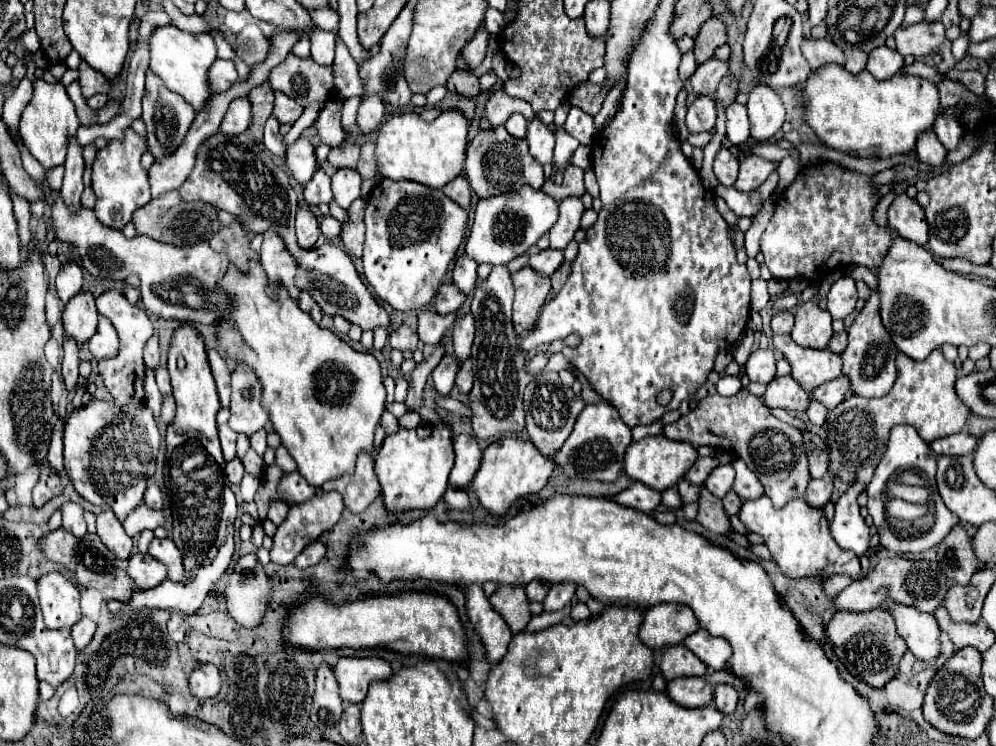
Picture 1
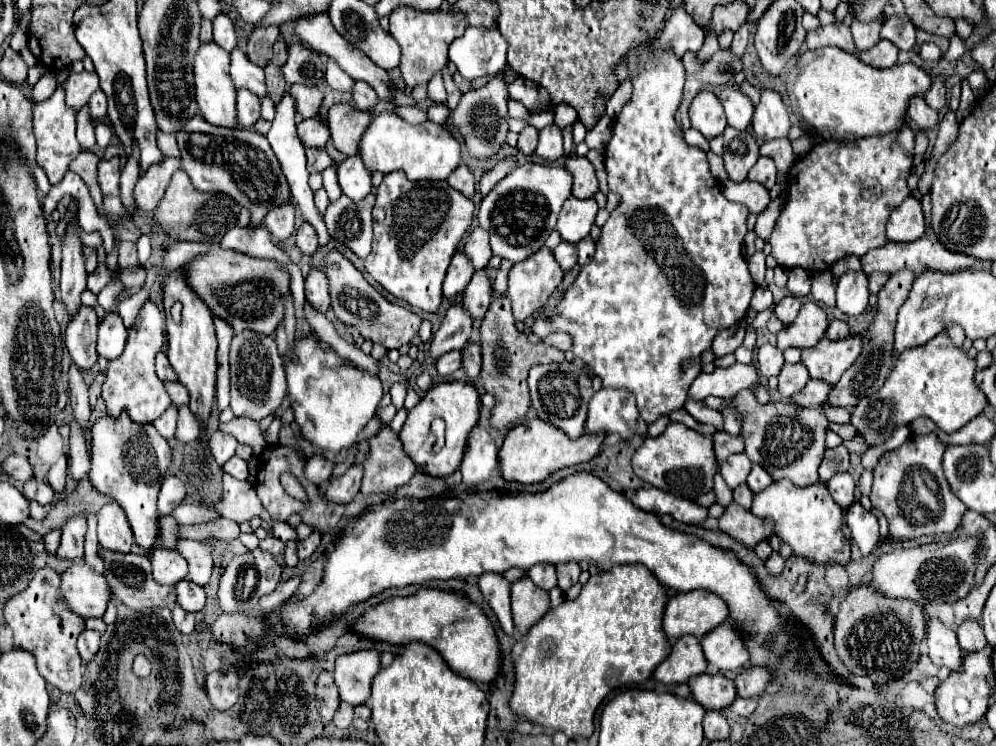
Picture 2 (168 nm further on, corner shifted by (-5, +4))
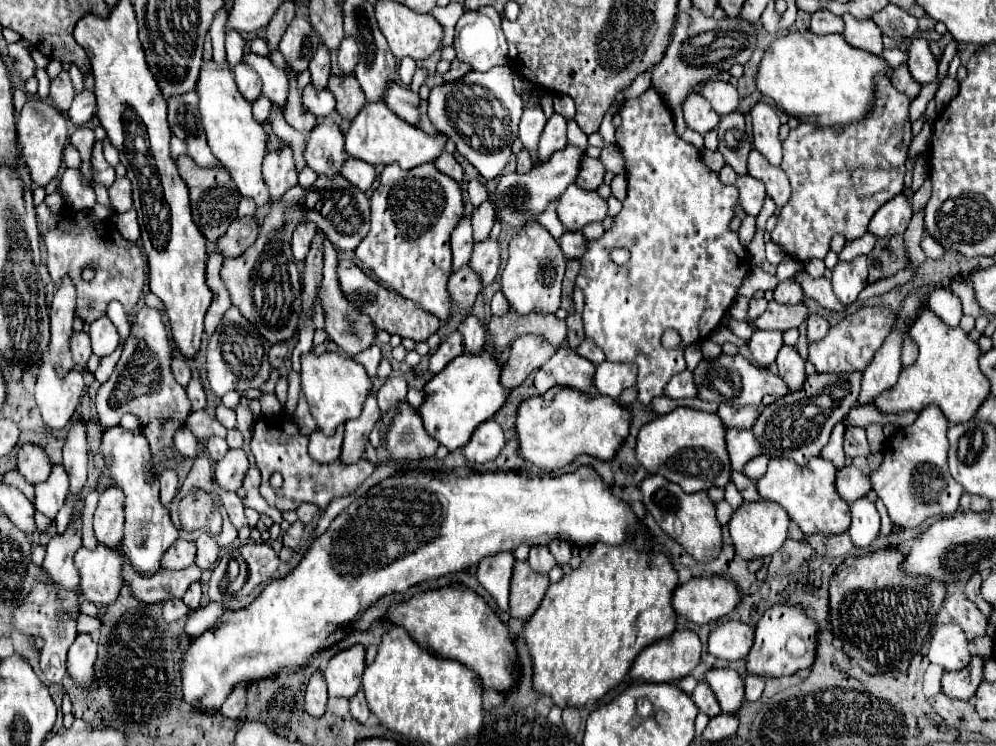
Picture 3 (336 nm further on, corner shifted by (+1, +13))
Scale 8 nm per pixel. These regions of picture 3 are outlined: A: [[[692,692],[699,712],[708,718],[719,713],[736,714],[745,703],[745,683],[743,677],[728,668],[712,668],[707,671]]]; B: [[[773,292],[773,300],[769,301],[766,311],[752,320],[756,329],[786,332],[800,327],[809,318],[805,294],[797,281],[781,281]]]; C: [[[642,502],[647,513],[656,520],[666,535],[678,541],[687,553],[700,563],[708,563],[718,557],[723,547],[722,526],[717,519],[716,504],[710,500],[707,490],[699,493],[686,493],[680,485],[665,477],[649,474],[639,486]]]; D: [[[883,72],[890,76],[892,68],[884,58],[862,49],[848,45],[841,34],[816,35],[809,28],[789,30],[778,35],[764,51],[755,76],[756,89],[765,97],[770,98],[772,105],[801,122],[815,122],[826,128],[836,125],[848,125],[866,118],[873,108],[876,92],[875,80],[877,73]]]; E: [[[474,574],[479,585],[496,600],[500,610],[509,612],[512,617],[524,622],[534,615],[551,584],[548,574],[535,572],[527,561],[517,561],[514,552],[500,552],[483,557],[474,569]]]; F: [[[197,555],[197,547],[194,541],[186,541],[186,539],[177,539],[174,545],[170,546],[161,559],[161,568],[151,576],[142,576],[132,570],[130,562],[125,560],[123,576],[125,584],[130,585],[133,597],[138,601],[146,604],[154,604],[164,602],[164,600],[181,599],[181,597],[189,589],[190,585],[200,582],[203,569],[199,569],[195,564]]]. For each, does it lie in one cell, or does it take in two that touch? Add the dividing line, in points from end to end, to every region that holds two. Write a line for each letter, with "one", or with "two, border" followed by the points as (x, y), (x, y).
A: two, border (703, 680), (713, 692), (722, 712)
B: two, border (773, 300), (787, 305), (803, 302)
C: one
D: one
E: two, border (516, 560), (513, 564), (510, 578), (509, 611)
F: two, border (195, 564), (181, 569), (161, 568)

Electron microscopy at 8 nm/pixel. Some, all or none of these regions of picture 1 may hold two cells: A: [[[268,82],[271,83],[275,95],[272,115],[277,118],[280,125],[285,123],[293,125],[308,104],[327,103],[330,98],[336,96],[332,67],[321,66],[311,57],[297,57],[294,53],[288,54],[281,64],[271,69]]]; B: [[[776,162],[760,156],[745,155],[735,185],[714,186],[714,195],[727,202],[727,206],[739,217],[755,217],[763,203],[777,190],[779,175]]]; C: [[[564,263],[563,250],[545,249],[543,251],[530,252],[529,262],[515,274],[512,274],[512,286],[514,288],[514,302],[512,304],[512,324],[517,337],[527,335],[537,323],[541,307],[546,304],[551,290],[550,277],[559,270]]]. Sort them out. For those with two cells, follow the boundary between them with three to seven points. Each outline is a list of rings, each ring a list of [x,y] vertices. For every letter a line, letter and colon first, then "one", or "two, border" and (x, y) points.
A: two, border (274, 91), (278, 90), (286, 93), (303, 107)
B: two, border (775, 171), (754, 189), (745, 191), (733, 185)
C: two, border (528, 265), (539, 272), (549, 277)

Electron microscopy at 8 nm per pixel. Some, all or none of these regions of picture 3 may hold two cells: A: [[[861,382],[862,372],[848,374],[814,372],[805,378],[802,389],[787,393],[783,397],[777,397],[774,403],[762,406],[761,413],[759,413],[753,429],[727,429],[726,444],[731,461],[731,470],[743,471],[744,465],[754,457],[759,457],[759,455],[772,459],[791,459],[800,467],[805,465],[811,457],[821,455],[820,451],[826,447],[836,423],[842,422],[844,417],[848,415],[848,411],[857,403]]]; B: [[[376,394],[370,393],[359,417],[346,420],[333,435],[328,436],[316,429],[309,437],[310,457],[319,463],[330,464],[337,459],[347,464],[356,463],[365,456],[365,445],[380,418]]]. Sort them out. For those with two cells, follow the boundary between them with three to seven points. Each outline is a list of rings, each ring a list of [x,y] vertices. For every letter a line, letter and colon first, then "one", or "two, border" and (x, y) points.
A: two, border (753, 429), (753, 434), (763, 454)
B: two, border (344, 424), (342, 441), (339, 458)

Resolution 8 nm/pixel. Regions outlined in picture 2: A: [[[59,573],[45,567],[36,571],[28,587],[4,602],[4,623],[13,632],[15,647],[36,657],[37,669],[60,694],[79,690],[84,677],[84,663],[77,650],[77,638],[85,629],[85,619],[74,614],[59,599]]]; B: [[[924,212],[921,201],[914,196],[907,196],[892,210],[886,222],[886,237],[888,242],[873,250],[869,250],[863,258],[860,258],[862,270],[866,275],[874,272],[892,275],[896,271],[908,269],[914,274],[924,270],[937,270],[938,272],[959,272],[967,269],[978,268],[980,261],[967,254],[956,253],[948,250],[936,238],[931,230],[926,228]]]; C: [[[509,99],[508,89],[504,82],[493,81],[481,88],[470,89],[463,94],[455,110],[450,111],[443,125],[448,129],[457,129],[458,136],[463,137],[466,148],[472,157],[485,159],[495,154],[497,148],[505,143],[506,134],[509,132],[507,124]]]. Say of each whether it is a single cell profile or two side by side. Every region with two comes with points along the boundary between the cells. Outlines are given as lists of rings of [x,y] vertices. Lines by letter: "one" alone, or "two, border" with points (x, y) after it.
A: one
B: two, border (927, 230), (924, 235), (912, 241), (889, 241)
C: one

